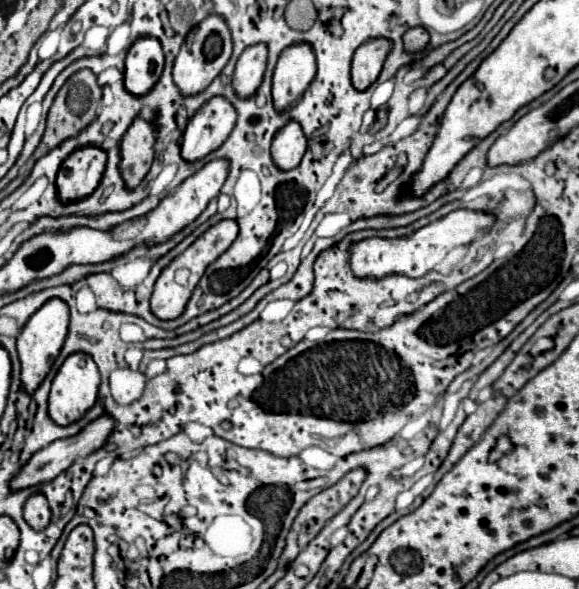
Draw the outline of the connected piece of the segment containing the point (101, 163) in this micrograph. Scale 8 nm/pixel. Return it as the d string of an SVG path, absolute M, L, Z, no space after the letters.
M96 146L76 148L60 166L56 186L62 202L74 202L86 198L100 184L106 168L108 154Z

